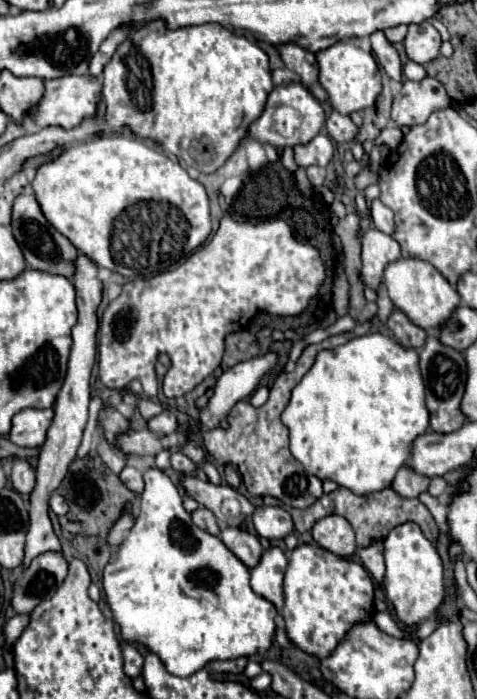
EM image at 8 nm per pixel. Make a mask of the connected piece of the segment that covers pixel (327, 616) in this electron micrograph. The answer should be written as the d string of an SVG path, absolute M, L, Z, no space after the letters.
M298 545L292 555L290 555L290 563L284 575L284 609L282 609L282 617L286 623L286 635L292 641L294 647L298 647L300 651L314 655L318 659L326 659L330 657L330 653L336 649L336 645L346 637L346 633L358 625L358 623L366 623L372 619L374 615L374 583L368 575L368 571L358 565L352 559L344 559L338 557L322 547L316 545Z

